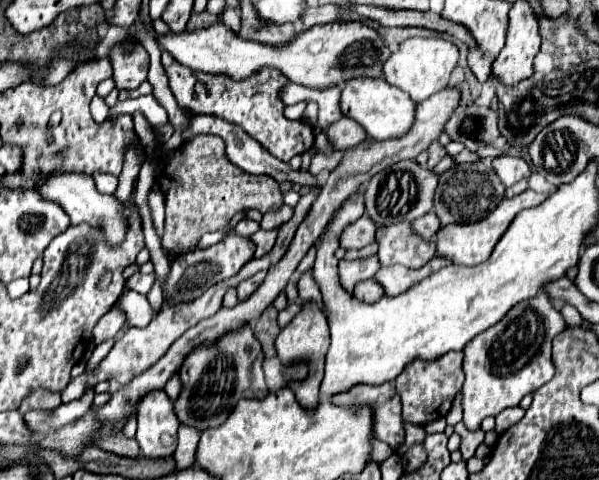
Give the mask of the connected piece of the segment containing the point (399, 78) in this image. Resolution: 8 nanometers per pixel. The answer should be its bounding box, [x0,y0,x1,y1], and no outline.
[382,37,458,103]

